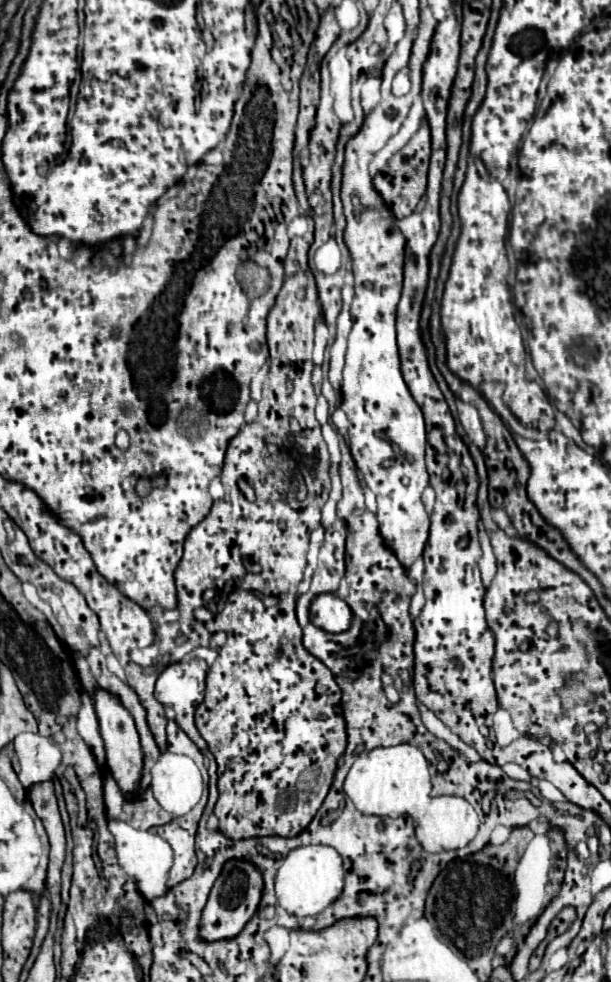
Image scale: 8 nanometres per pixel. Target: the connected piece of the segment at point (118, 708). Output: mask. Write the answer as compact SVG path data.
M100 687L94 691L94 707L96 707L98 723L100 723L100 735L106 747L106 765L112 777L116 779L116 783L120 785L120 789L126 795L132 795L138 789L140 773L142 773L142 747L140 747L140 739L134 727L134 719L114 693Z

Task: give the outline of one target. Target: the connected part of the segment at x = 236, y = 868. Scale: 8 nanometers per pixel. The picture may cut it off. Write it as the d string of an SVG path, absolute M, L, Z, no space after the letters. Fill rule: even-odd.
M228 861L216 879L208 903L202 911L200 919L200 939L204 941L220 941L220 939L232 939L236 937L244 925L252 919L252 915L258 909L260 897L262 897L262 875L260 871L248 863L248 861Z

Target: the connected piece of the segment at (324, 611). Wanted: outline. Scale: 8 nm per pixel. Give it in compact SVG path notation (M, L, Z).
M322 593L310 605L310 619L316 627L328 633L342 633L352 623L352 609L332 593Z

